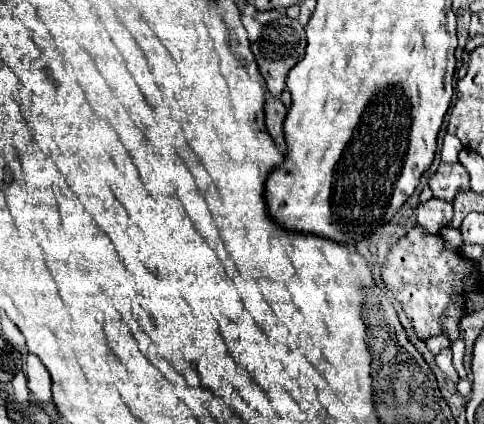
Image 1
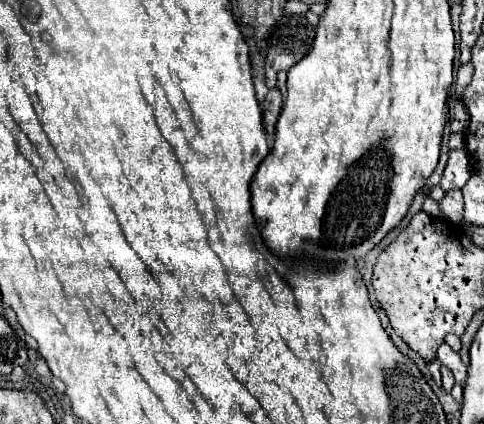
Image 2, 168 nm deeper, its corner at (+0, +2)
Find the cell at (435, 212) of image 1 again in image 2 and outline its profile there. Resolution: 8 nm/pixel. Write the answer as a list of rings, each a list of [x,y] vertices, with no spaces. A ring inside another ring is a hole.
[[[452,189],[446,193],[446,197],[440,201],[442,207],[442,215],[448,221],[460,223],[462,221],[462,209],[464,209],[464,199],[462,199],[462,191],[460,189]]]

